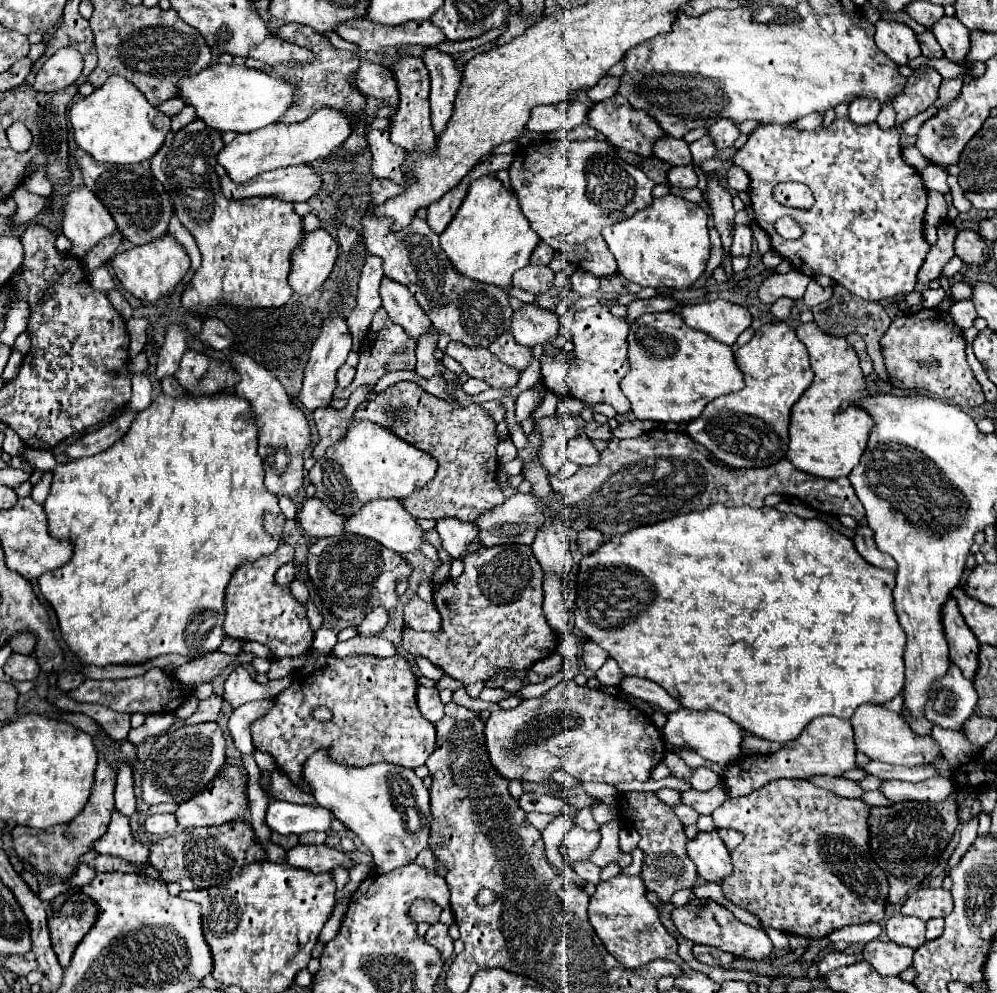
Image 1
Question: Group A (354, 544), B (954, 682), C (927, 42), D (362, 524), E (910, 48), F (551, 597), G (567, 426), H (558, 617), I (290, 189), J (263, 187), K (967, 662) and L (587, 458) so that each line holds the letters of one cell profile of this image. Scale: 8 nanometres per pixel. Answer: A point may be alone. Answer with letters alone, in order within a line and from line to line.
A
B
C
D
E
F H
G
I J
K
L

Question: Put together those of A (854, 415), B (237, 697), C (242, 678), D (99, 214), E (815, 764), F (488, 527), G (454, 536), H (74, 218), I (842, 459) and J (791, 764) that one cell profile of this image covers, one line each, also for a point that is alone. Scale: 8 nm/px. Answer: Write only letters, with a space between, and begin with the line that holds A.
A I
B C
D H
E J
F
G

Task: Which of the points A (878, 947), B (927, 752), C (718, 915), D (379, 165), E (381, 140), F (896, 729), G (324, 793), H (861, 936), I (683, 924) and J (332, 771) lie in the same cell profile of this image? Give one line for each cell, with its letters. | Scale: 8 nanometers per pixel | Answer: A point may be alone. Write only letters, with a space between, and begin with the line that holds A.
A
B F
C I
D E
G J
H

